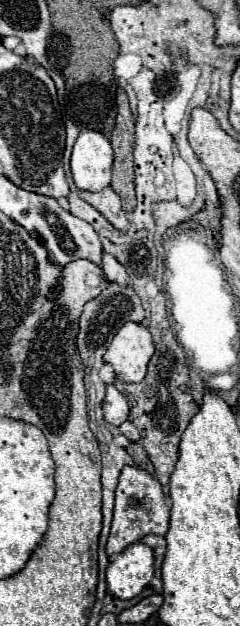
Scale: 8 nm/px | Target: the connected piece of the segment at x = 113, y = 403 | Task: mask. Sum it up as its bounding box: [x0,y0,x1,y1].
[102,383,128,425]

